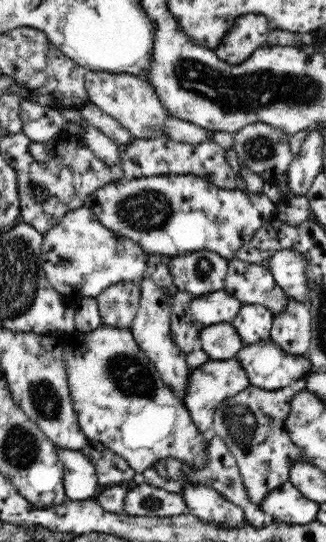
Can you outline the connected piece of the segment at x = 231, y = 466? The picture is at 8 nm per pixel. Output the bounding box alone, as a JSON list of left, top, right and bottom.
[183,435,268,525]

